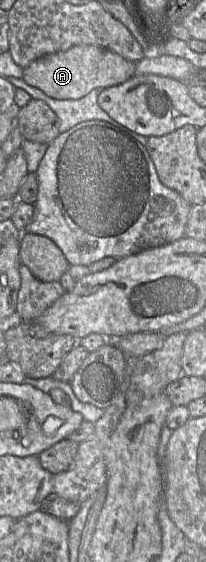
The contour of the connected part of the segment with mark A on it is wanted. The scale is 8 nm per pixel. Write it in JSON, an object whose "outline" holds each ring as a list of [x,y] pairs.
{"outline":[[[76,45],[66,51],[42,56],[23,69],[22,80],[54,99],[80,99],[95,88],[124,83],[134,75],[135,62],[94,45]]]}

